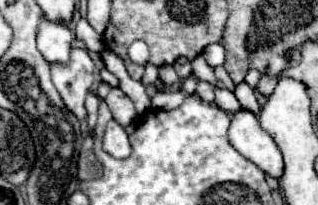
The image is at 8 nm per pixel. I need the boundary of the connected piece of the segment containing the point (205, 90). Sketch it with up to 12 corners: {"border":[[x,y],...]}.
{"border":[[198,82],[196,94],[204,102],[214,102],[214,86]]}

